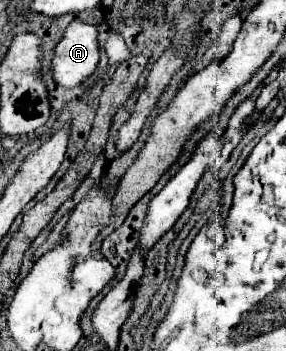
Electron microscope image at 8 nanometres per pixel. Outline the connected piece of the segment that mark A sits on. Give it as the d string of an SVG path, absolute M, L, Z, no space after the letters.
M71 23L55 47L53 77L63 87L77 87L89 79L99 65L97 27L89 23Z

